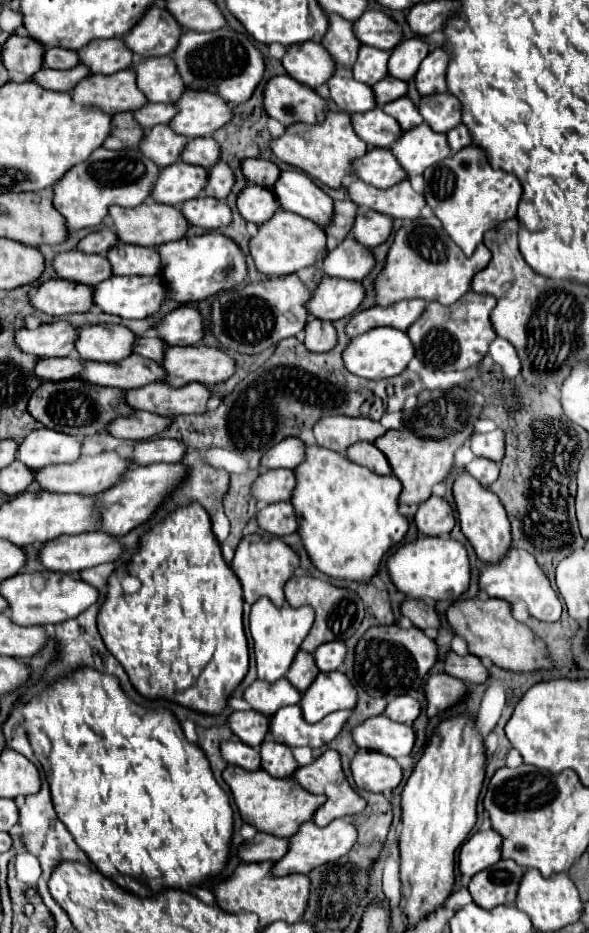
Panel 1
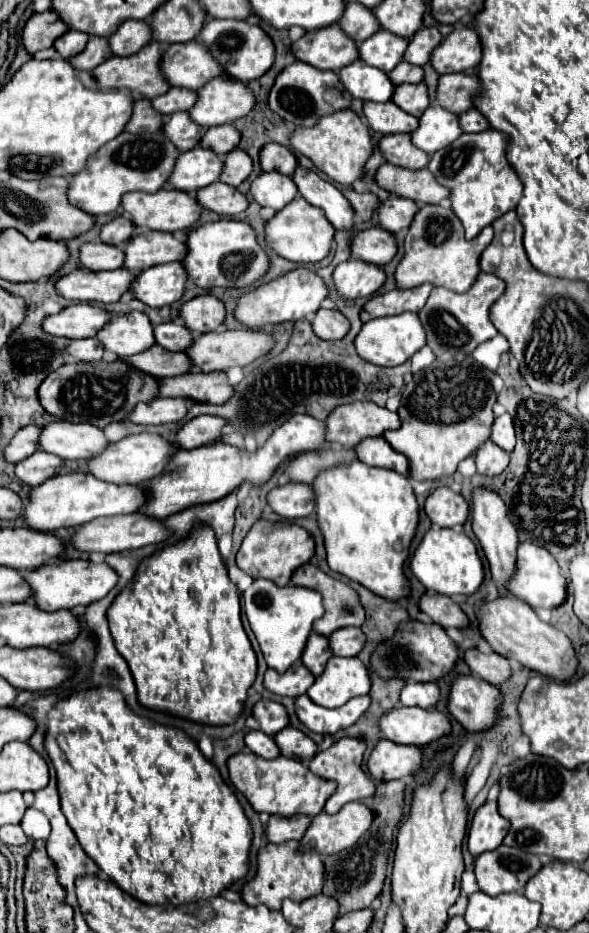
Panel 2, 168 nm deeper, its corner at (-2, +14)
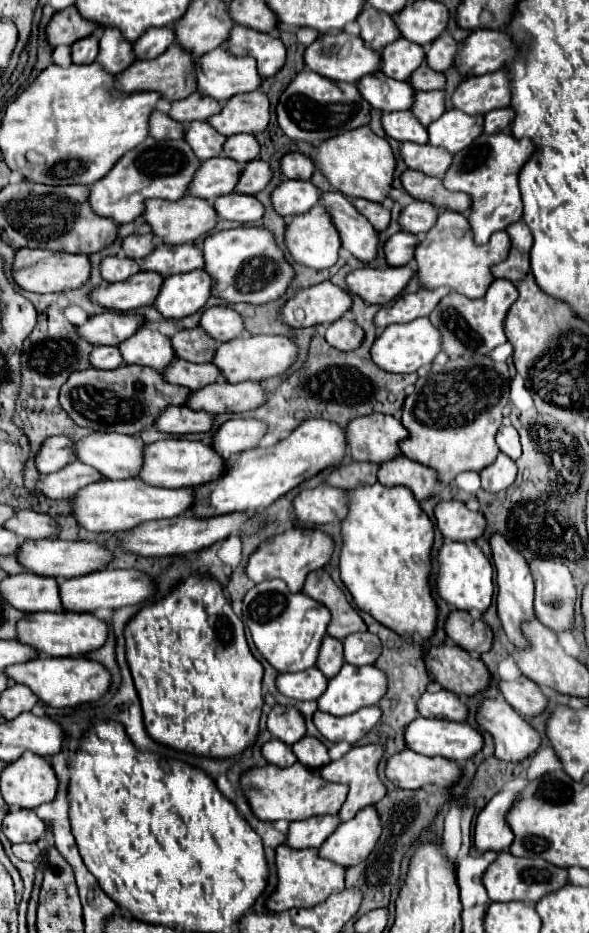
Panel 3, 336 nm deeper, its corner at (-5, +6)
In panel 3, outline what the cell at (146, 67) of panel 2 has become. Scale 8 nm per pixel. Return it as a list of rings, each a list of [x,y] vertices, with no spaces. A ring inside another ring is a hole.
[[[171,45],[165,53],[161,53],[155,59],[149,61],[135,61],[129,69],[115,75],[115,89],[121,93],[133,93],[133,91],[157,91],[167,101],[185,99],[191,95],[195,87],[193,79],[193,55],[181,49],[179,45]]]

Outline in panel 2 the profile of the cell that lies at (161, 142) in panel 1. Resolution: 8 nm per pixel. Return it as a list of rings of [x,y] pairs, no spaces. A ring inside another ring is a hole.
[[[174,113],[166,119],[162,131],[170,137],[170,141],[174,141],[174,145],[178,145],[178,151],[184,153],[200,143],[202,127],[196,125],[188,113]]]

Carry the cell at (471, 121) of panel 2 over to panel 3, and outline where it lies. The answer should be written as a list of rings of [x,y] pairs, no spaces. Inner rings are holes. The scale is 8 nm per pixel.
[[[509,107],[497,109],[497,111],[489,111],[489,113],[483,117],[483,133],[485,133],[485,135],[493,135],[493,133],[507,131],[511,119],[513,119],[513,111],[511,111]]]

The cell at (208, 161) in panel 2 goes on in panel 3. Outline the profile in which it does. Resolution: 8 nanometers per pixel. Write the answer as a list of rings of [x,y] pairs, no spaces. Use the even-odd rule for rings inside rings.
[[[213,157],[203,161],[201,169],[197,169],[197,175],[193,175],[193,181],[189,183],[189,195],[215,201],[219,195],[227,195],[235,189],[241,169],[241,163],[227,157]]]

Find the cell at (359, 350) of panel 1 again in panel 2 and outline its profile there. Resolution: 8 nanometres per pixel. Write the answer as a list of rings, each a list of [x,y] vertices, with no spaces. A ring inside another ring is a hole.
[[[402,313],[398,317],[382,317],[364,323],[362,331],[356,337],[358,355],[380,367],[396,367],[406,363],[416,351],[426,345],[426,331],[416,313]]]

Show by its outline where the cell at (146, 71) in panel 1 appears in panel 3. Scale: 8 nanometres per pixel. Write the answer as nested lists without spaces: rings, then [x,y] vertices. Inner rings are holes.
[[[217,47],[193,61],[197,91],[227,101],[237,93],[249,93],[259,89],[261,77],[251,57],[233,57],[223,47]]]

